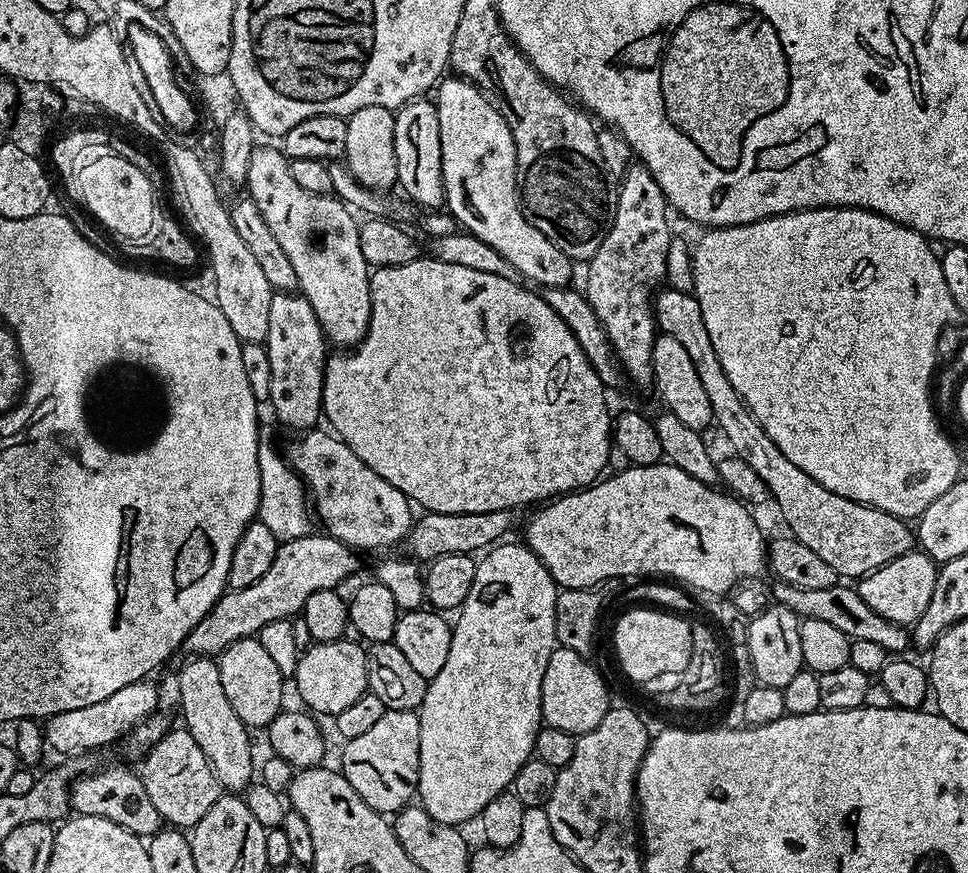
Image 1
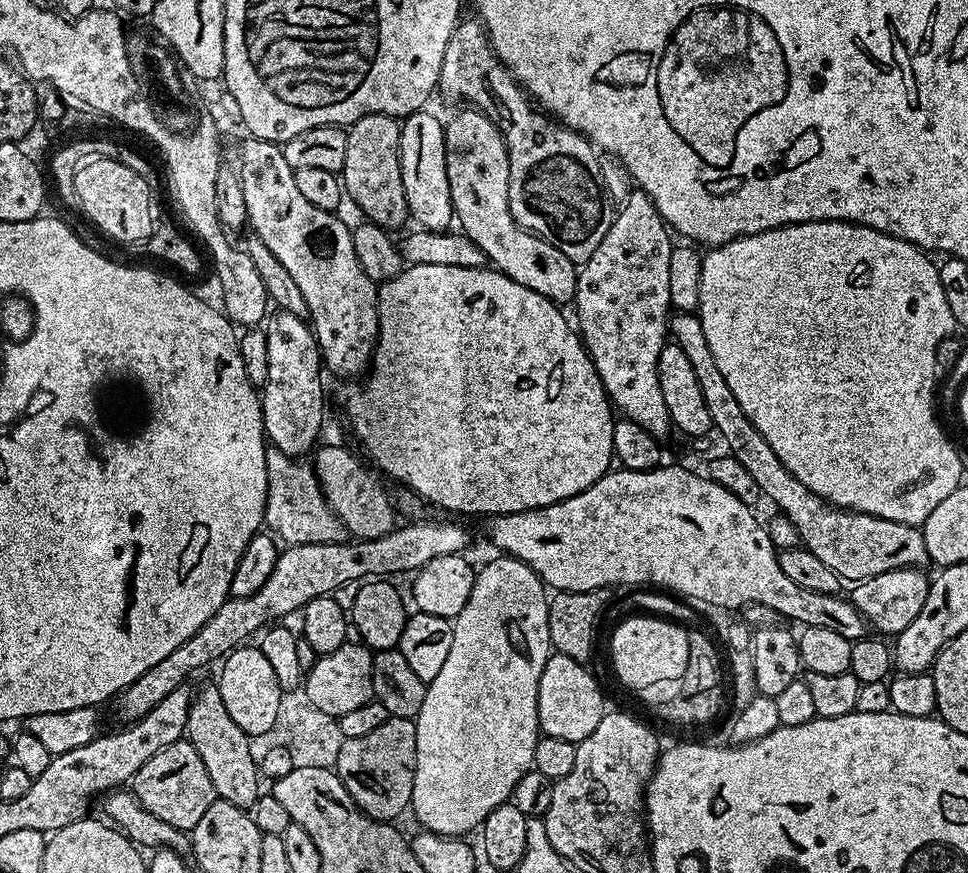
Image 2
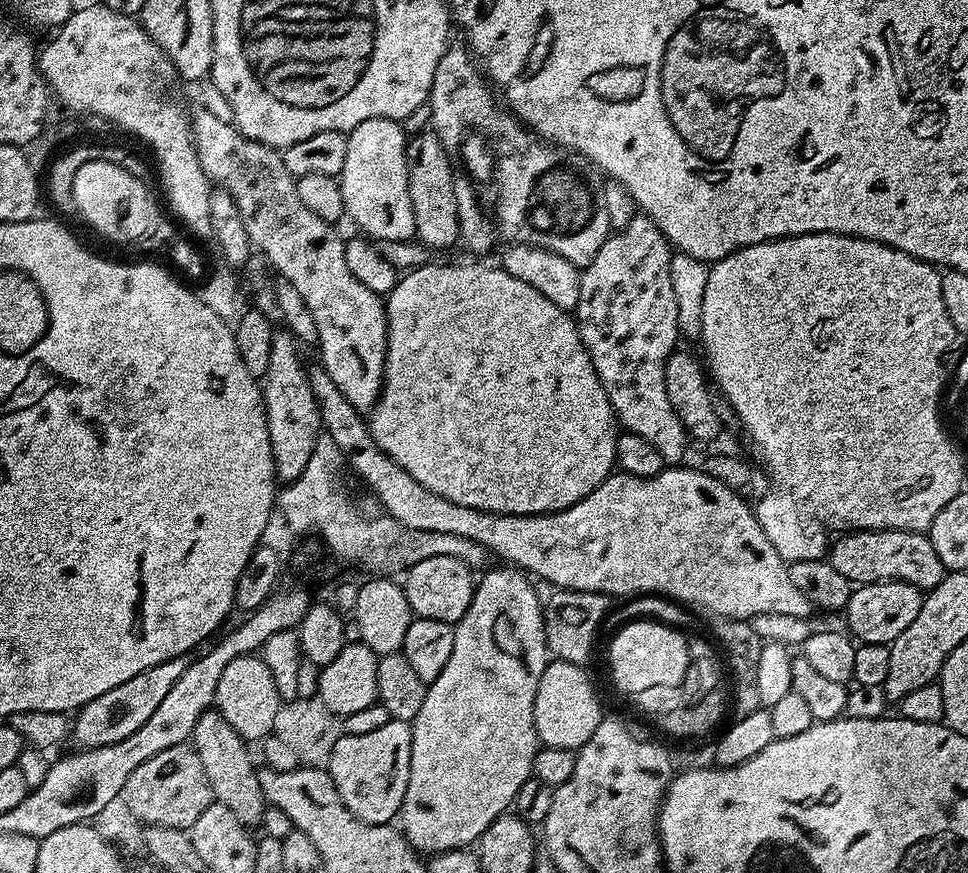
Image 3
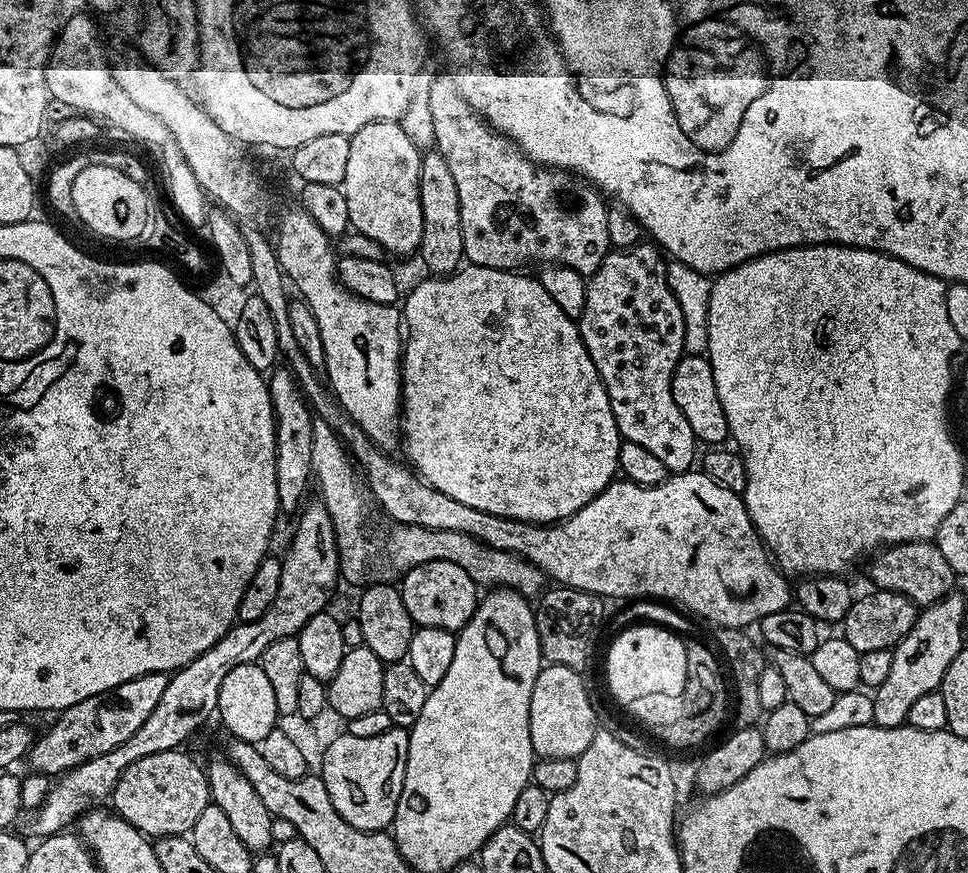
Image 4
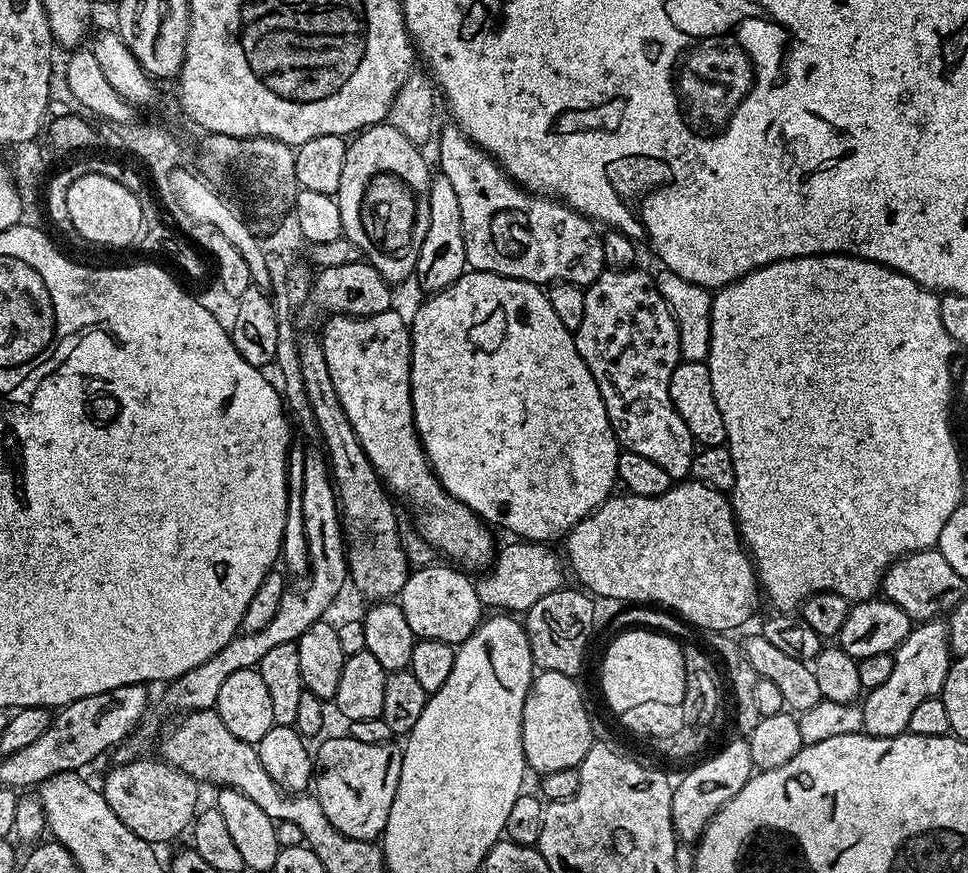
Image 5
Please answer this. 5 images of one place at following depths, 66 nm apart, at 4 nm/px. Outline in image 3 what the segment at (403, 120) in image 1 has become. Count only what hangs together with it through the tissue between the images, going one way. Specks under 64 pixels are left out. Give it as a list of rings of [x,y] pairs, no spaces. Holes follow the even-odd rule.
[[[431,130],[418,132],[408,140],[408,185],[410,186],[410,206],[414,206],[414,222],[416,223],[415,239],[429,250],[436,250],[436,248],[452,248],[455,244],[458,244],[458,241],[460,240],[458,206],[456,205],[456,199],[454,198],[454,182],[456,181],[456,176],[454,175],[454,171],[452,172],[452,164],[448,161],[448,156],[450,156],[449,149],[442,146],[442,142],[438,139],[436,133]]]

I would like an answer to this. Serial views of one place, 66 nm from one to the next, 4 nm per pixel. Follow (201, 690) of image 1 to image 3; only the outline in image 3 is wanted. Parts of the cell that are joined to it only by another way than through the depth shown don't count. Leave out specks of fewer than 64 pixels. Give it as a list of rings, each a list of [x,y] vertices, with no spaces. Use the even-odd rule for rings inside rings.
[[[214,708],[199,716],[190,742],[198,759],[202,761],[202,770],[206,770],[213,801],[226,806],[226,810],[230,810],[230,814],[234,814],[234,818],[238,818],[238,822],[245,826],[259,825],[266,805],[260,785],[260,773],[257,765],[252,765],[247,743]]]

